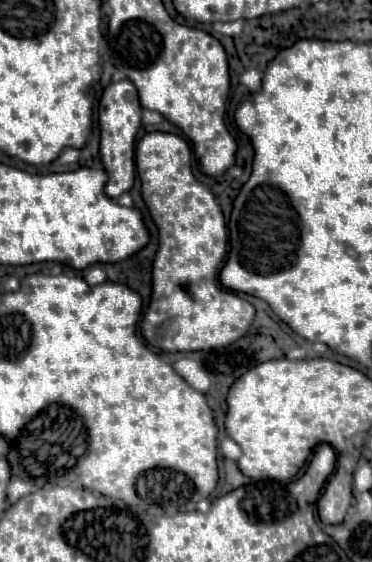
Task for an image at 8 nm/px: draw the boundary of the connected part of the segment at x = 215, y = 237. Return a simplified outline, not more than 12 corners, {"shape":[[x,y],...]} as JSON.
{"shape":[[147,133],[135,155],[159,227],[141,333],[209,351],[255,307],[219,283],[223,211],[191,149]]}

